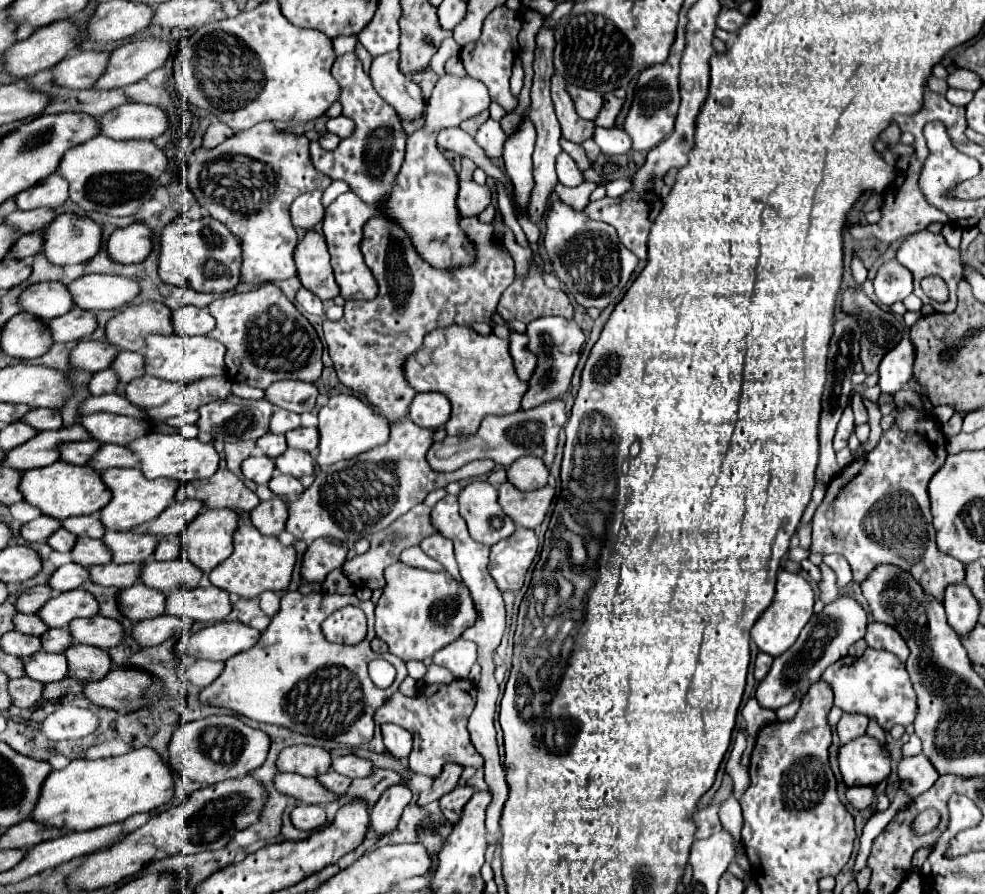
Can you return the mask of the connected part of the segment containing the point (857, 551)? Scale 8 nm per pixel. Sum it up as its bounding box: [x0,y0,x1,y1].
[811,404,965,602]

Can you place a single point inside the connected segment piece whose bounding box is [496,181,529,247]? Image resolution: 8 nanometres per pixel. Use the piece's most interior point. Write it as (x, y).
(504, 204)

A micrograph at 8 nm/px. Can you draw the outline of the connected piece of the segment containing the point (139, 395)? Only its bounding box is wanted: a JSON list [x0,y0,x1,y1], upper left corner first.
[125,376,183,410]

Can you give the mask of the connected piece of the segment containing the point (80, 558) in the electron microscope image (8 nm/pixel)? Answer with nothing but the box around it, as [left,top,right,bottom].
[71,538,111,568]

